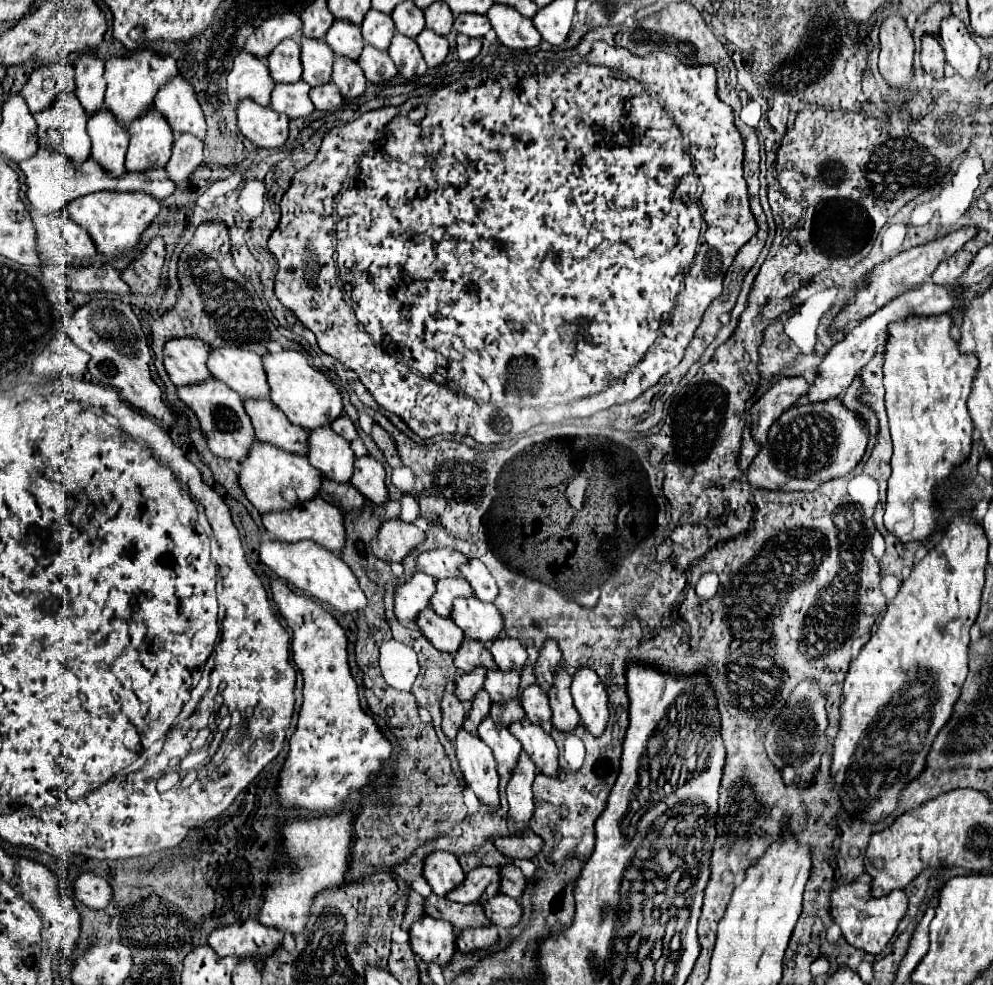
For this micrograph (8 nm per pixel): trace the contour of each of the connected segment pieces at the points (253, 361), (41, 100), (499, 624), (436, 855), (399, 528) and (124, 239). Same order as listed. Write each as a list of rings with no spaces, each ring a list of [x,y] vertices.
[[[233,347],[211,349],[207,359],[207,369],[215,379],[227,383],[243,399],[269,397],[269,385],[267,385],[267,375],[263,371],[261,357],[253,351],[243,351]]]
[[[63,59],[59,63],[35,69],[29,75],[21,95],[25,97],[29,111],[37,113],[47,109],[53,99],[67,89],[75,89],[75,69],[71,61]]]
[[[459,597],[451,609],[453,623],[465,637],[489,645],[503,635],[503,617],[493,603],[483,603],[477,597]]]
[[[431,851],[423,859],[423,875],[429,881],[435,895],[445,897],[465,877],[459,859],[449,851]]]
[[[387,519],[379,527],[377,537],[371,541],[373,553],[387,563],[401,563],[401,559],[425,539],[425,533],[413,523],[401,519]]]
[[[95,191],[81,199],[73,199],[69,203],[69,211],[73,221],[91,235],[99,253],[117,257],[123,251],[137,247],[141,233],[159,213],[159,201],[141,191]]]

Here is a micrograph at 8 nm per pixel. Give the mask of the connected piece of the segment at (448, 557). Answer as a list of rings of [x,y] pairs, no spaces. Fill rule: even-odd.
[[[451,547],[431,549],[417,555],[417,569],[431,575],[433,579],[447,579],[459,575],[459,565],[465,563],[467,557]]]

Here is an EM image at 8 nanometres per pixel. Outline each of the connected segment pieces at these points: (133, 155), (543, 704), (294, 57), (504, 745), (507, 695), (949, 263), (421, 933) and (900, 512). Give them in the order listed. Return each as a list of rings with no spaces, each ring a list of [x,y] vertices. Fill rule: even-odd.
[[[151,105],[151,111],[147,115],[141,115],[141,119],[135,119],[129,127],[131,143],[127,149],[127,171],[147,171],[151,167],[165,167],[165,163],[171,157],[173,147],[173,131],[155,111]]]
[[[529,685],[521,693],[521,705],[525,709],[525,717],[535,725],[547,725],[551,721],[549,697],[539,685]]]
[[[285,39],[267,57],[269,71],[275,83],[297,83],[301,79],[301,45],[295,39]]]
[[[491,717],[483,719],[483,723],[479,723],[479,739],[493,751],[495,761],[497,761],[499,781],[503,781],[503,785],[505,785],[519,759],[521,743],[509,733],[507,727],[503,727],[501,723],[495,723]]]
[[[487,671],[485,691],[491,695],[495,703],[509,701],[519,691],[519,673],[517,671]]]
[[[957,251],[955,255],[951,255],[949,259],[945,259],[943,263],[939,263],[939,267],[935,269],[935,273],[931,275],[931,279],[935,283],[949,283],[955,287],[957,279],[963,275],[963,271],[967,269],[967,265],[971,263],[973,255],[969,251]]]
[[[423,915],[421,919],[411,923],[409,929],[409,945],[415,955],[419,955],[425,963],[437,963],[445,967],[455,951],[455,933],[449,923]]]
[[[941,313],[933,317],[911,315],[891,323],[887,329],[883,381],[893,437],[893,473],[887,489],[885,527],[903,543],[925,539],[935,529],[939,511],[933,505],[933,489],[971,451],[973,423],[967,411],[967,397],[977,359],[959,351],[957,341],[951,337],[951,327],[951,315]],[[897,527],[905,527],[903,533]]]

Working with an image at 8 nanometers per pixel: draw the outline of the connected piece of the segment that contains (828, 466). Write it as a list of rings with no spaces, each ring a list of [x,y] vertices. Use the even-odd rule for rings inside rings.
[[[837,399],[789,407],[769,429],[767,443],[749,465],[747,483],[759,489],[813,491],[821,483],[843,477],[855,469],[867,447],[867,429],[859,417]]]

